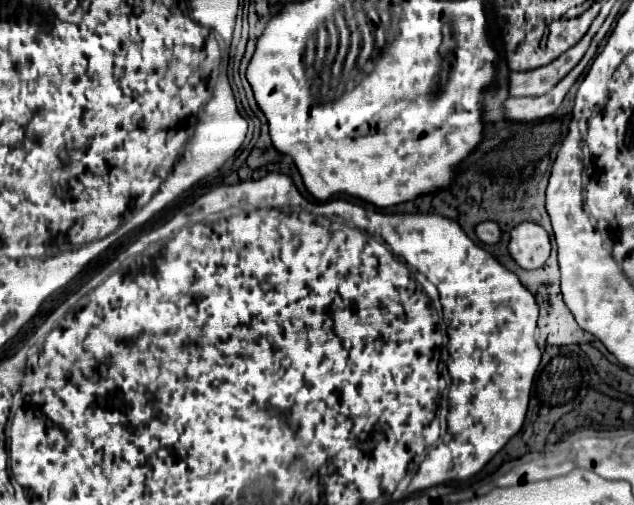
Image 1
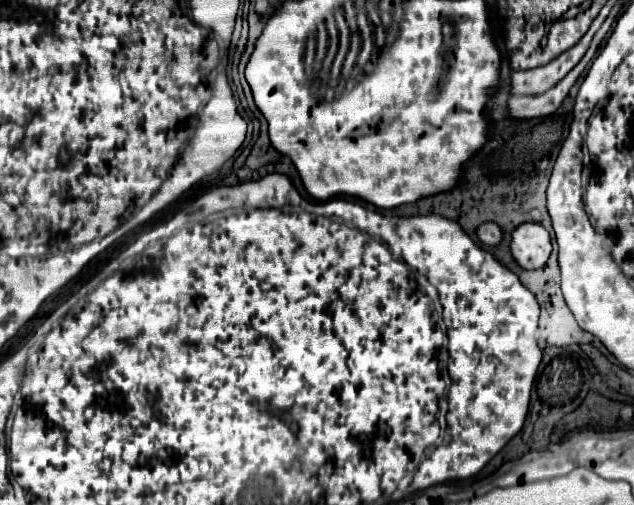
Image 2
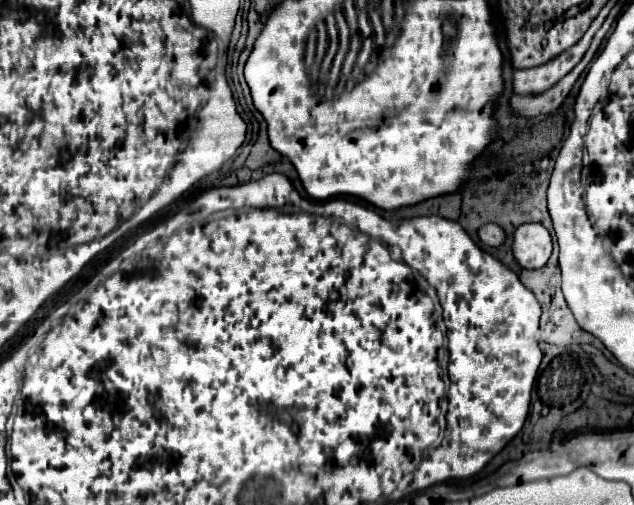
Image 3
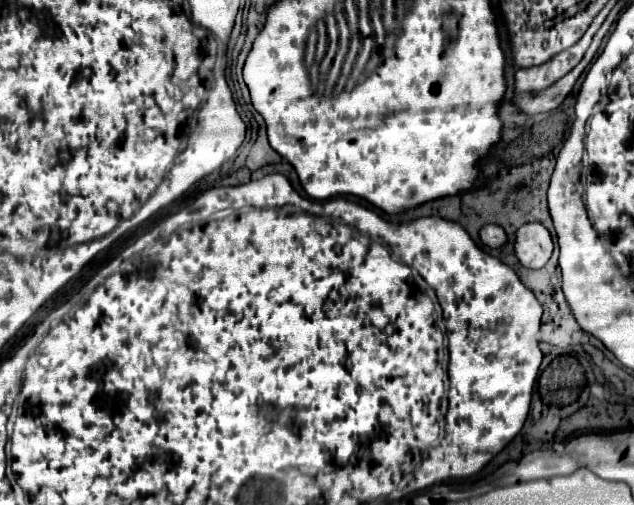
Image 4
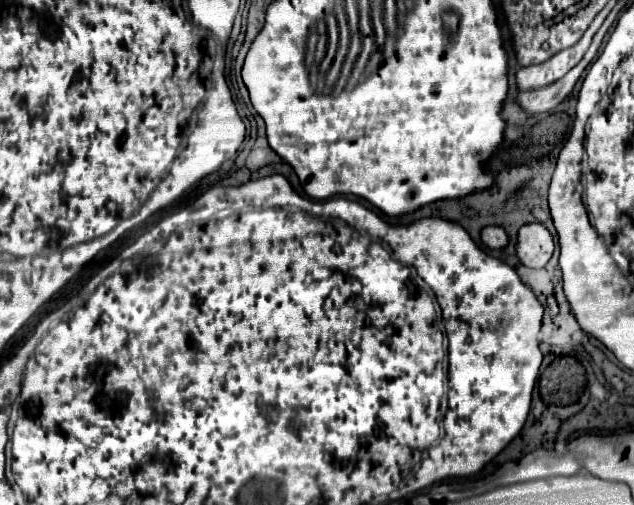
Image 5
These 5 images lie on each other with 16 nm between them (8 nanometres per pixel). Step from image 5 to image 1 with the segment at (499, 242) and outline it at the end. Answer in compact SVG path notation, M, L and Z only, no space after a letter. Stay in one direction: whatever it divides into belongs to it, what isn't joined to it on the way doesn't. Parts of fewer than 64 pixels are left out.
M482 222L476 226L476 236L484 242L484 244L498 244L500 242L500 228L496 222Z

